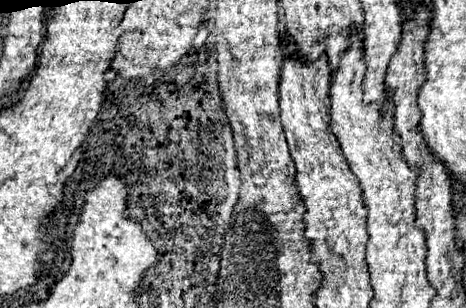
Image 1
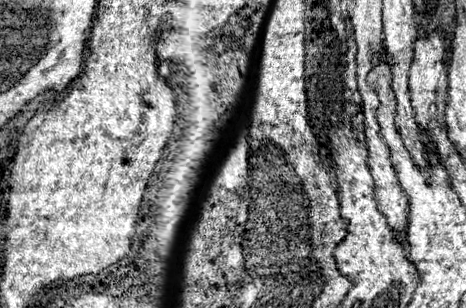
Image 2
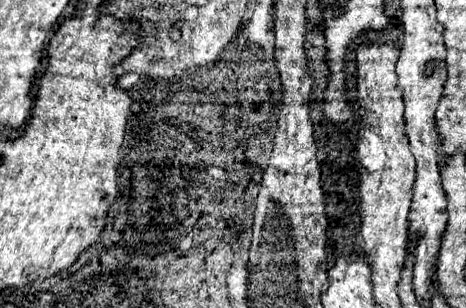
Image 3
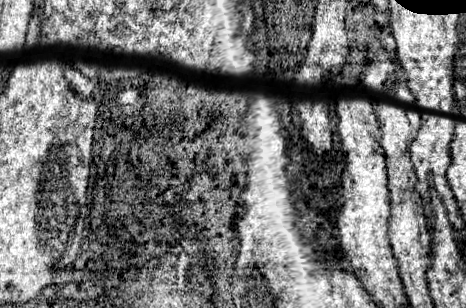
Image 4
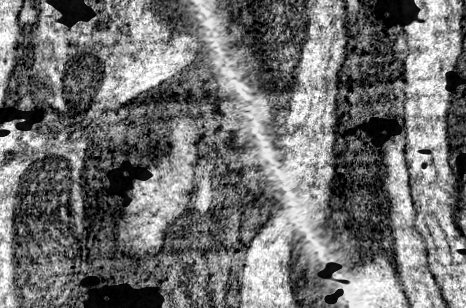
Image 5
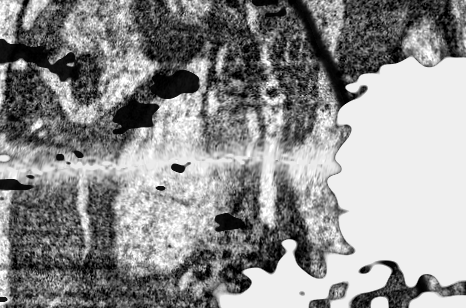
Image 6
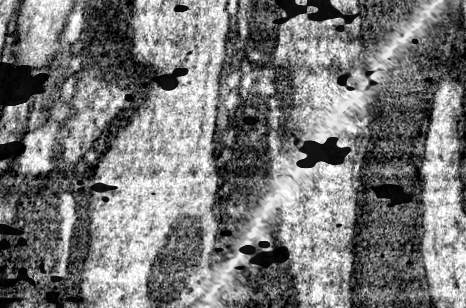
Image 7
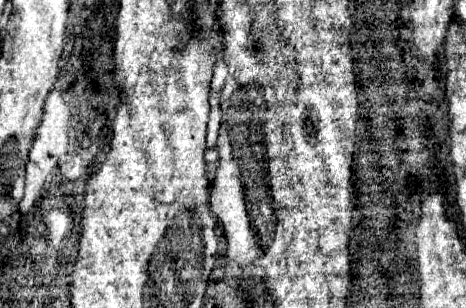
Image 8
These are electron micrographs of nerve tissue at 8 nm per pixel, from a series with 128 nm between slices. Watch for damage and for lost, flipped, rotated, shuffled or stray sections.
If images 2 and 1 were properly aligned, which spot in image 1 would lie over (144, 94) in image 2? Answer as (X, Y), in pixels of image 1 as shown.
(72, 126)

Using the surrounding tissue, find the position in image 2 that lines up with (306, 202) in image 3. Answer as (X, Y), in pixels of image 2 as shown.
(302, 160)

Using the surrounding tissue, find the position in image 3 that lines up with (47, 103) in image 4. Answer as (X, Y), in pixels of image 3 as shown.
(72, 106)

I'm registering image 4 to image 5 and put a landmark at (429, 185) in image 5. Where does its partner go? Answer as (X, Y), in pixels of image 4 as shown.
(441, 169)

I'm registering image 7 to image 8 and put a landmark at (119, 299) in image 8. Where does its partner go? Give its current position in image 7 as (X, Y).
(116, 305)

